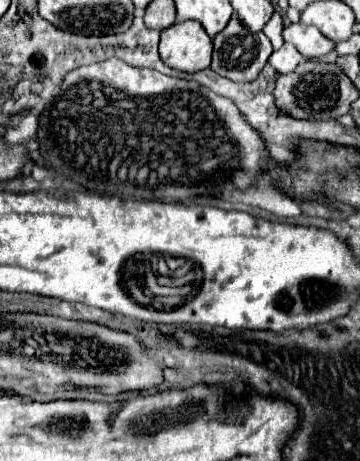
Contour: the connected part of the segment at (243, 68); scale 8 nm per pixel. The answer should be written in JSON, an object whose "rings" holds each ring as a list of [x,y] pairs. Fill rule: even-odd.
{"rings":[[[232,16],[232,20],[228,22],[228,26],[214,36],[214,52],[212,52],[212,70],[228,80],[234,82],[252,82],[256,80],[256,76],[262,72],[264,64],[268,62],[272,54],[272,44],[266,38],[264,32],[250,32],[240,20],[238,16]]]}

